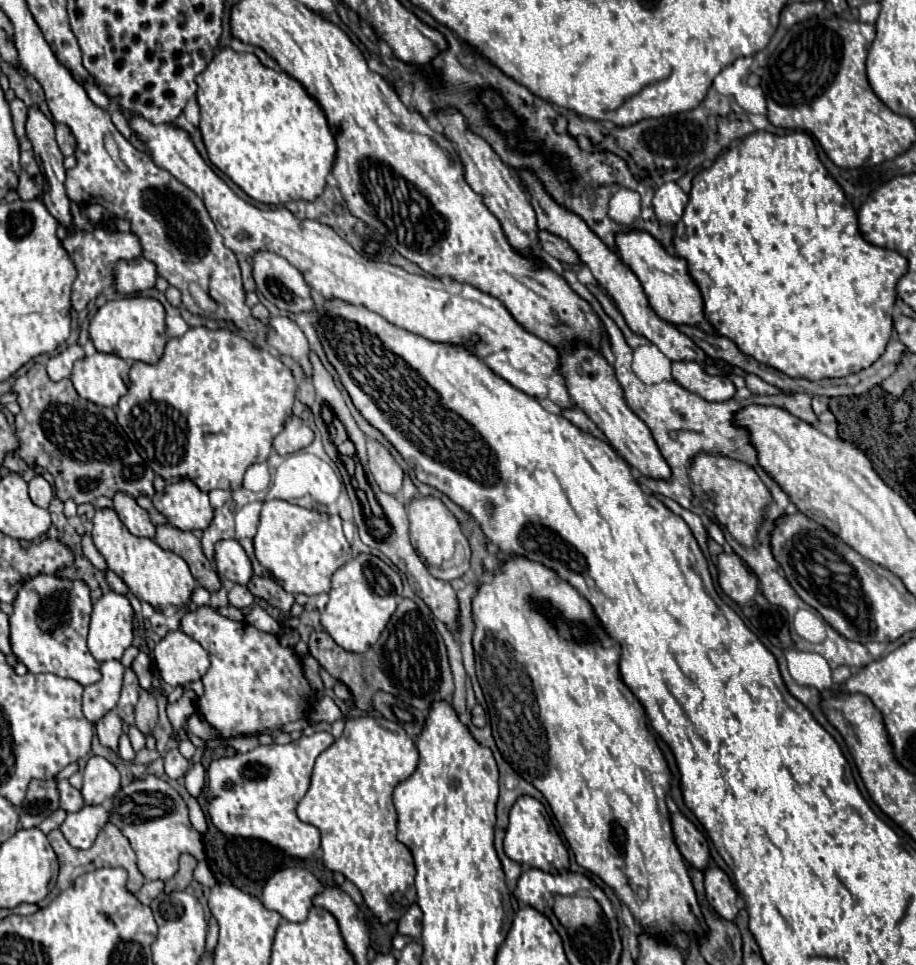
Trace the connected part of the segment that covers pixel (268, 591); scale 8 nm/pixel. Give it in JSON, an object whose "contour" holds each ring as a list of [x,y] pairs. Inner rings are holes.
{"contour":[[[252,576],[252,580],[248,582],[248,590],[256,596],[266,600],[272,608],[280,610],[282,616],[290,616],[290,610],[294,606],[294,594],[286,592],[278,582],[274,582],[272,578],[260,578],[260,576]]]}

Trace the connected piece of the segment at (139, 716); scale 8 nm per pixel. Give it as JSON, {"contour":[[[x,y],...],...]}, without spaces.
{"contour":[[[140,692],[140,702],[136,704],[136,726],[144,736],[150,736],[158,724],[156,698],[148,692]]]}

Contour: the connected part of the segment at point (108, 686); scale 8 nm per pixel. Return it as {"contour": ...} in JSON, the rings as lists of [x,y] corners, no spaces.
{"contour":[[[118,660],[100,664],[102,680],[84,688],[82,712],[90,722],[98,722],[108,710],[112,710],[120,698],[124,666]]]}

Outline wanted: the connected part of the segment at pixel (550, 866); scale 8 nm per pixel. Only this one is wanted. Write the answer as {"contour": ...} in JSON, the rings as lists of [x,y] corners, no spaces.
{"contour":[[[520,796],[510,810],[510,824],[504,838],[504,852],[522,868],[538,868],[550,874],[568,870],[568,850],[546,814],[546,808],[532,796]]]}

